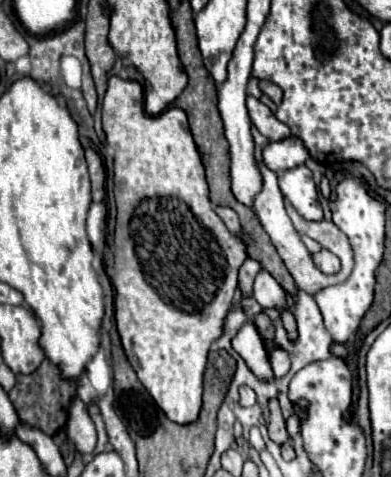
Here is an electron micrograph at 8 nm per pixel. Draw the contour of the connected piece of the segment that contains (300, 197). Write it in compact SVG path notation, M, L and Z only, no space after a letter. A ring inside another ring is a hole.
M303 164L279 174L279 186L283 196L295 206L295 210L307 220L321 220L323 210L313 182L313 172Z

